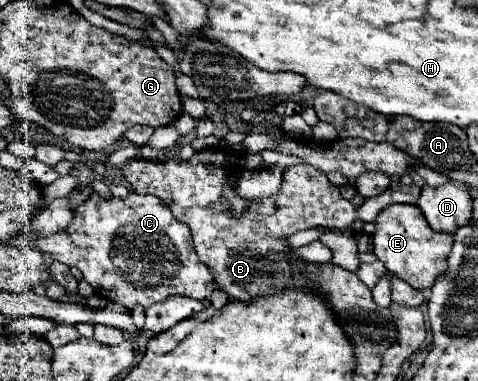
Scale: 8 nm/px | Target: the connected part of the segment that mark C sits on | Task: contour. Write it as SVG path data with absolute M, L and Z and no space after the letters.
M96 193L74 211L70 225L50 237L40 237L36 245L54 257L54 261L78 267L94 291L106 297L110 303L122 305L126 311L134 311L136 305L148 309L154 303L164 303L172 295L184 295L204 301L214 291L214 279L210 269L194 253L190 231L184 223L176 221L172 211L158 201L158 197L130 193L126 199L102 199Z

